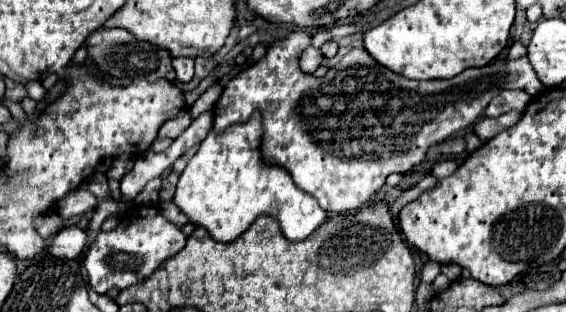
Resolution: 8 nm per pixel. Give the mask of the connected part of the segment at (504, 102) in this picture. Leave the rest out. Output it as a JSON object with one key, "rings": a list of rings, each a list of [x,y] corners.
{"rings":[[[503,90],[489,102],[485,116],[497,118],[509,110],[523,112],[525,106],[527,106],[527,92],[525,90]]]}

